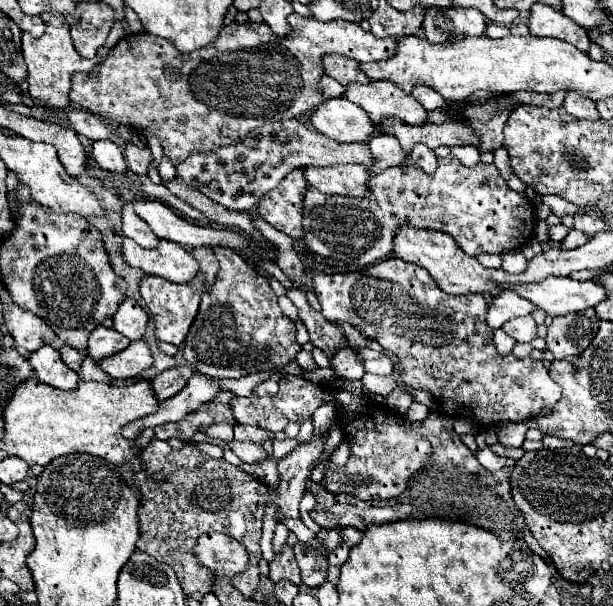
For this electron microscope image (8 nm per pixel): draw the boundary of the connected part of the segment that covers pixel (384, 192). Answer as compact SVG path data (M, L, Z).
M455 156L439 158L437 170L433 174L425 174L421 168L417 168L411 162L393 166L381 172L381 176L371 178L369 194L365 198L329 196L315 188L309 188L309 192L305 194L305 208L303 208L305 244L319 256L335 258L355 266L371 266L393 254L393 236L397 234L397 228L401 228L403 224L411 224L413 228L423 228L423 230L447 232L469 256L479 256L483 252L503 254L507 250L521 248L533 238L535 210L533 210L533 202L525 194L513 192L507 186L495 164L479 162L473 168L465 168Z

